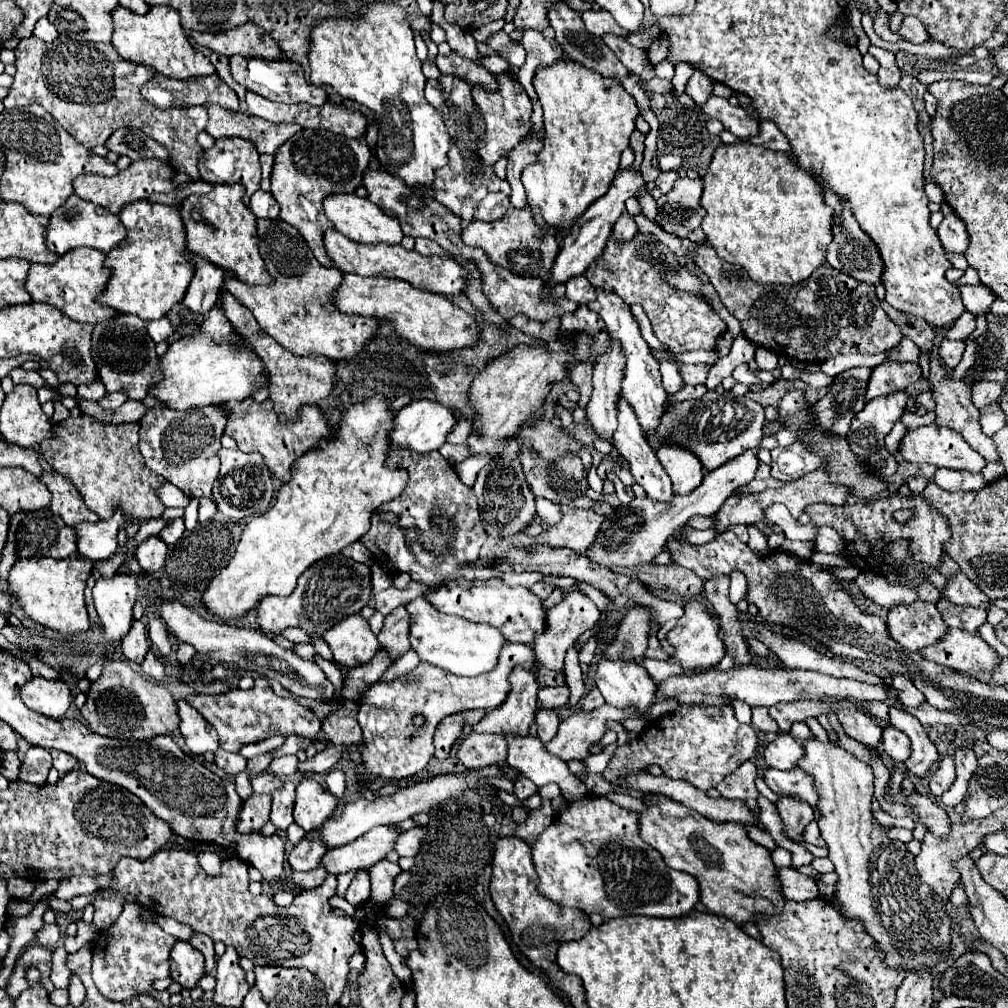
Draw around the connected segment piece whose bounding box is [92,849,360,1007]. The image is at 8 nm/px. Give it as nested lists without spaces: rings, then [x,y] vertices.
[[[162,849],[154,857],[146,861],[138,861],[132,857],[122,857],[118,865],[112,871],[114,881],[104,889],[104,891],[114,891],[114,897],[96,897],[92,901],[94,905],[94,925],[98,931],[108,929],[114,919],[118,919],[118,913],[122,913],[122,905],[126,903],[138,903],[140,907],[172,917],[180,923],[188,923],[196,933],[208,935],[212,941],[222,941],[224,945],[230,945],[238,951],[240,957],[248,957],[254,965],[276,965],[276,967],[306,967],[310,973],[316,973],[320,981],[326,985],[326,995],[328,995],[328,1005],[336,1005],[338,999],[342,997],[344,983],[348,977],[348,961],[350,957],[360,949],[360,945],[354,943],[352,935],[356,933],[358,925],[354,919],[348,917],[338,917],[334,909],[330,907],[328,899],[336,895],[338,885],[337,877],[329,874],[322,885],[310,891],[300,891],[296,893],[292,905],[288,909],[278,907],[270,897],[254,897],[248,891],[248,865],[242,859],[224,859],[220,875],[212,877],[208,875],[200,863],[196,853],[186,851],[186,849]]]

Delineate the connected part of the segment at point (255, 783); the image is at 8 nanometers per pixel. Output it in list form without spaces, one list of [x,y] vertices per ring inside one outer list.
[[[262,773],[258,777],[252,777],[252,787],[254,787],[254,793],[274,793],[276,789],[282,787],[282,779],[270,773]]]

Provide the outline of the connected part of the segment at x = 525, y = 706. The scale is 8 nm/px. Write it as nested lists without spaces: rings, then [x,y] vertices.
[[[514,669],[510,675],[512,691],[508,699],[494,711],[486,713],[480,723],[474,725],[476,733],[494,733],[494,735],[516,735],[516,737],[528,737],[530,725],[534,723],[538,703],[538,683],[534,679],[532,671],[526,669]]]

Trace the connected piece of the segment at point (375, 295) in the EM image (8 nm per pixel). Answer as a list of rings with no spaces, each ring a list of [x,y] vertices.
[[[346,273],[344,283],[334,293],[334,303],[342,313],[380,317],[392,321],[400,337],[430,353],[466,349],[474,347],[480,341],[480,329],[472,315],[462,311],[448,297],[416,289],[402,279],[360,277],[356,273]]]

